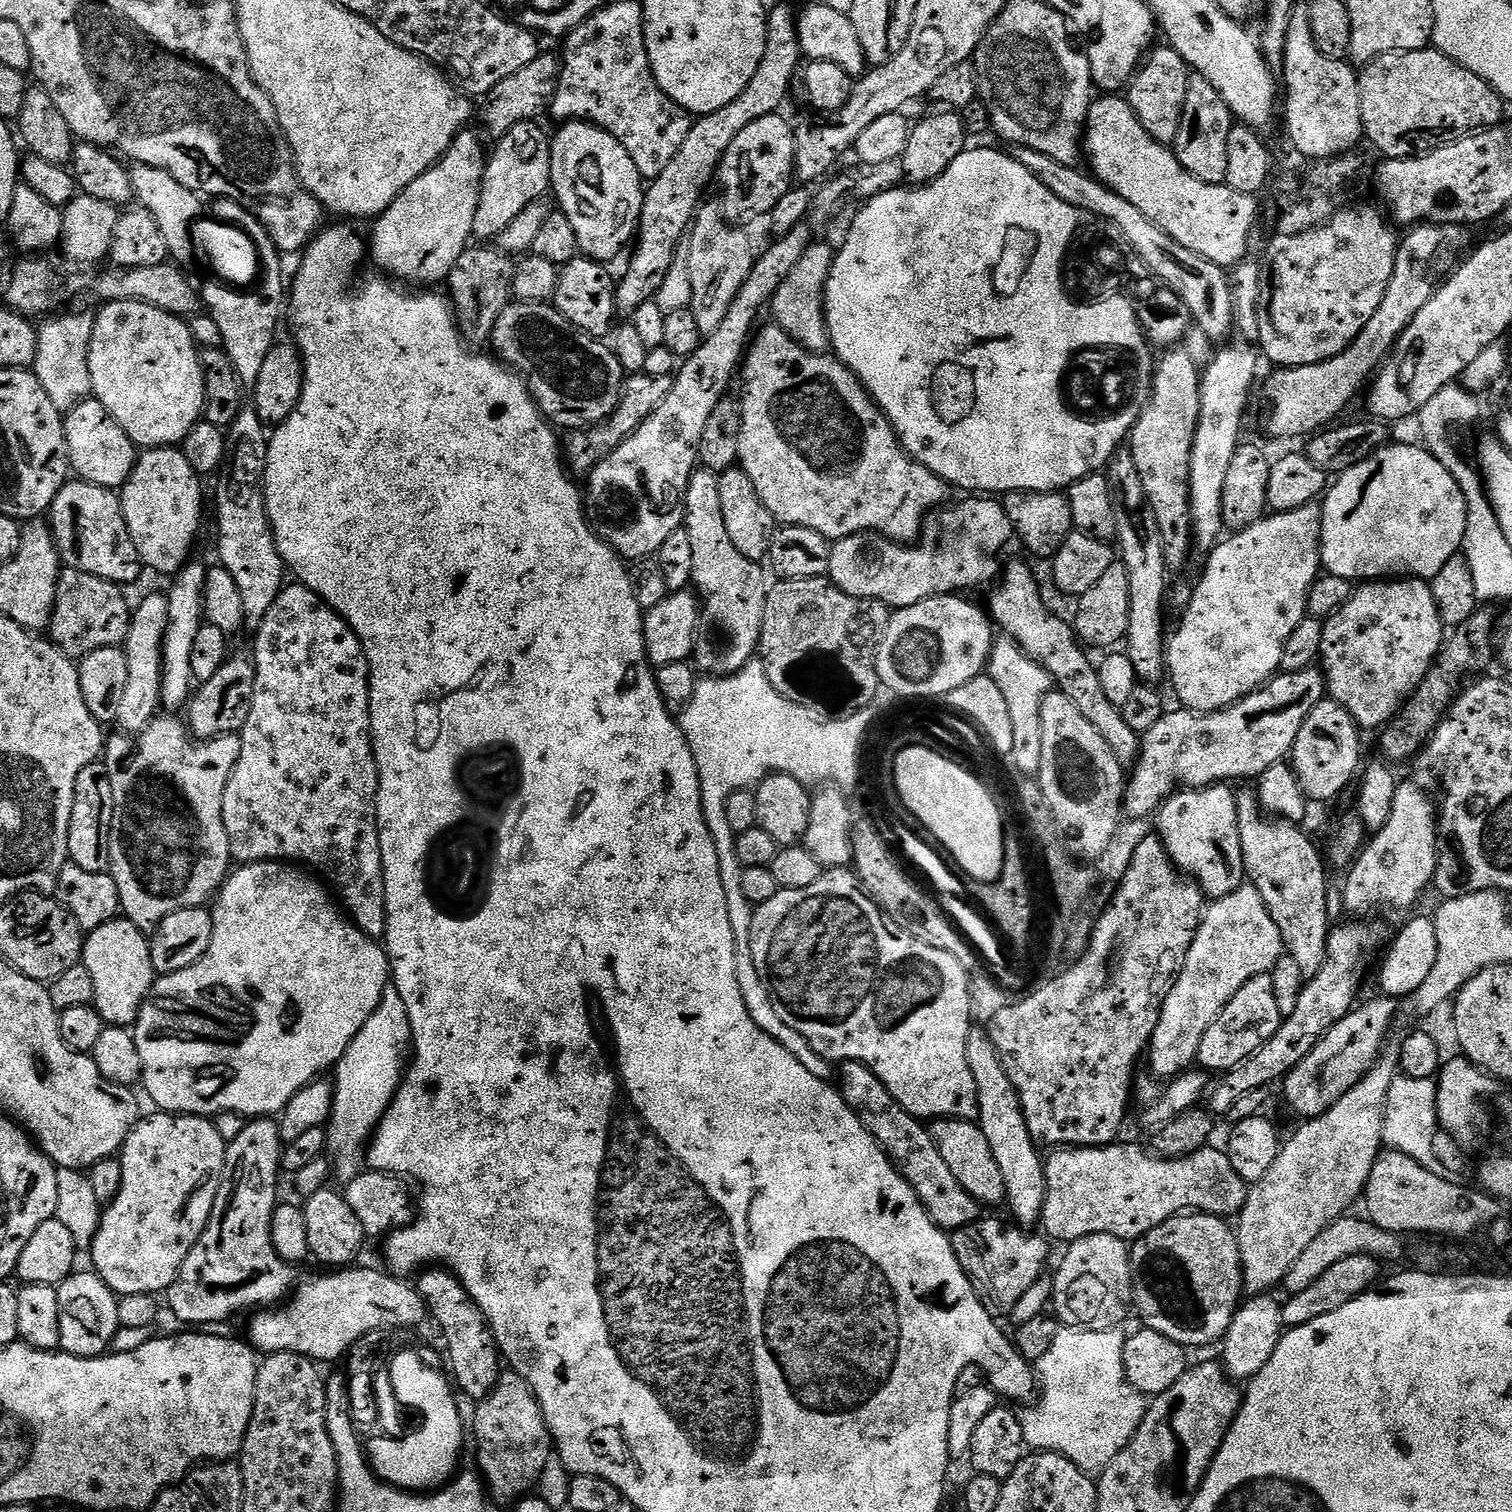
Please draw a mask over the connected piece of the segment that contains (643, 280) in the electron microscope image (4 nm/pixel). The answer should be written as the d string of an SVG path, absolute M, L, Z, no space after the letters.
M780 4L773 12L771 9L767 17L766 54L762 54L762 62L758 62L758 70L754 70L754 78L750 78L746 90L742 90L730 106L722 106L722 110L699 117L693 123L686 142L682 142L682 150L674 154L674 162L670 162L670 166L666 166L666 170L647 185L640 211L640 227L631 249L632 261L616 285L617 313L632 314L651 301L662 282L666 282L666 274L670 274L676 260L676 251L682 247L682 241L701 207L700 195L711 180L713 183L730 142L734 142L734 138L738 138L750 122L763 116L775 116L781 111L780 107L792 88L792 79L795 76L797 79L802 68L800 38L796 29L798 16L795 11L792 13L790 5Z

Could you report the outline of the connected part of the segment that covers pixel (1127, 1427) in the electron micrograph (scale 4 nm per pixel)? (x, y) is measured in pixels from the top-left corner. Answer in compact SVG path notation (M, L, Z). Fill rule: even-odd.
M1057 1327L1056 1333L1054 1334L1054 1342L1050 1345L1050 1350L1046 1350L1046 1354L1042 1354L1042 1358L1035 1361L1034 1364L1034 1371L1038 1377L1039 1384L1038 1399L1031 1406L1028 1406L1033 1406L1033 1408L1028 1408L1025 1412L1021 1411L1019 1413L1024 1442L1029 1449L1039 1450L1042 1452L1057 1452L1058 1454L1062 1454L1066 1457L1070 1462L1074 1462L1074 1466L1078 1466L1083 1470L1083 1472L1099 1474L1103 1472L1104 1467L1132 1441L1132 1435L1134 1435L1138 1430L1138 1426L1144 1421L1146 1400L1145 1397L1141 1395L1140 1391L1131 1385L1131 1382L1127 1378L1123 1364L1123 1348L1125 1339L1126 1336L1124 1332L1120 1330L1092 1331L1086 1328Z

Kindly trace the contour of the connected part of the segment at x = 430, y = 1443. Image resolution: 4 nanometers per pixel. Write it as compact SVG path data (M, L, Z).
M416 1350L401 1351L391 1357L390 1371L392 1381L395 1384L395 1395L405 1409L417 1408L424 1415L424 1425L417 1432L409 1431L403 1439L387 1439L367 1441L366 1455L372 1471L384 1481L395 1488L405 1490L436 1490L445 1482L457 1475L456 1463L460 1460L460 1451L464 1448L464 1428L466 1432L466 1420L460 1417L460 1408L452 1397L453 1385L449 1377L444 1376L436 1368L431 1368Z

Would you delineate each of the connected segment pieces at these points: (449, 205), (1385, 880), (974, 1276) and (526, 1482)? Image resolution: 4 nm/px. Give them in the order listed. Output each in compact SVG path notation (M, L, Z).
M460 131L444 152L444 157L433 168L426 170L426 174L414 178L414 182L410 182L410 186L406 186L406 190L402 190L402 194L394 198L389 208L375 217L372 240L370 236L370 260L380 267L377 269L412 286L436 286L439 280L440 283L447 281L454 262L458 262L473 239L474 214L478 214L480 183L486 163L486 148L484 152L484 144L480 141L481 133L468 131Z
M1397 783L1394 794L1394 810L1382 830L1375 833L1361 847L1358 855L1347 869L1348 881L1344 884L1344 908L1356 918L1372 918L1384 914L1387 908L1408 908L1424 892L1424 887L1433 883L1438 871L1436 865L1436 840L1438 841L1438 808L1416 784Z
M981 1218L955 1229L950 1236L954 1254L966 1278L970 1278L982 1306L997 1318L1012 1313L1018 1298L1022 1298L1022 1294L1026 1294L1026 1290L1045 1275L1047 1268L1044 1267L1048 1264L1049 1241L1043 1235L1035 1236L1035 1231L1007 1223Z
M504 1370L492 1393L475 1408L472 1420L470 1416L471 1431L472 1428L476 1431L475 1467L486 1485L487 1495L500 1504L511 1505L539 1485L546 1462L554 1456L552 1435L544 1421L542 1406L528 1381L516 1372Z

